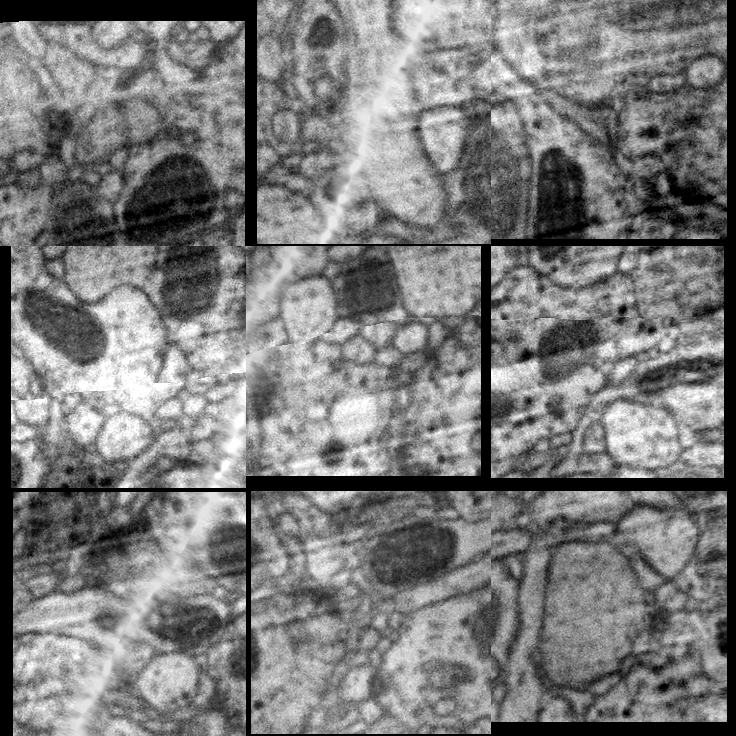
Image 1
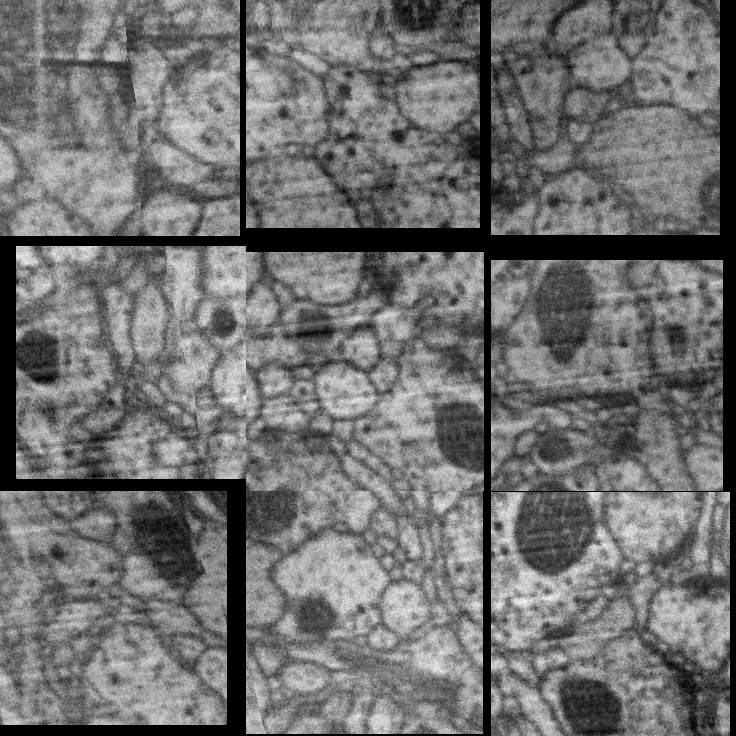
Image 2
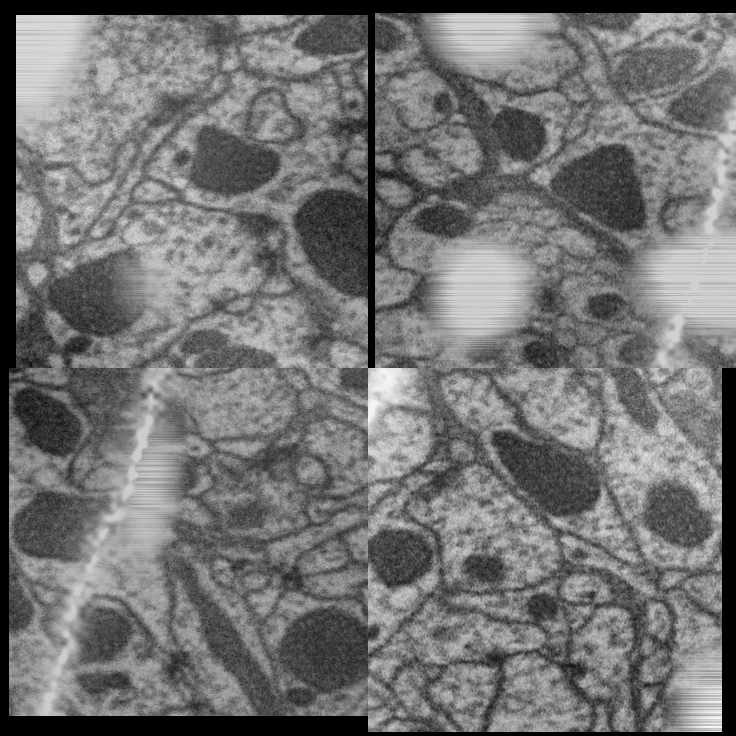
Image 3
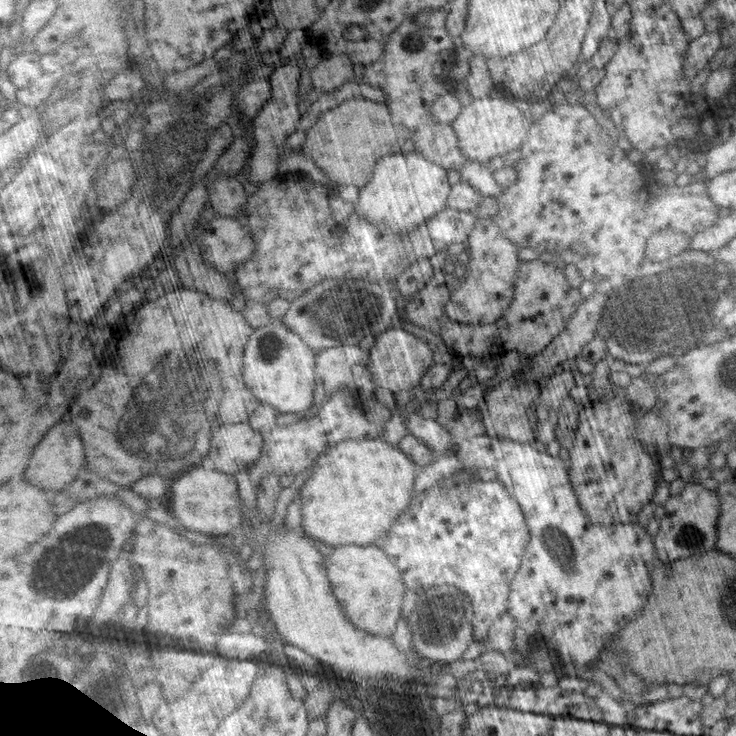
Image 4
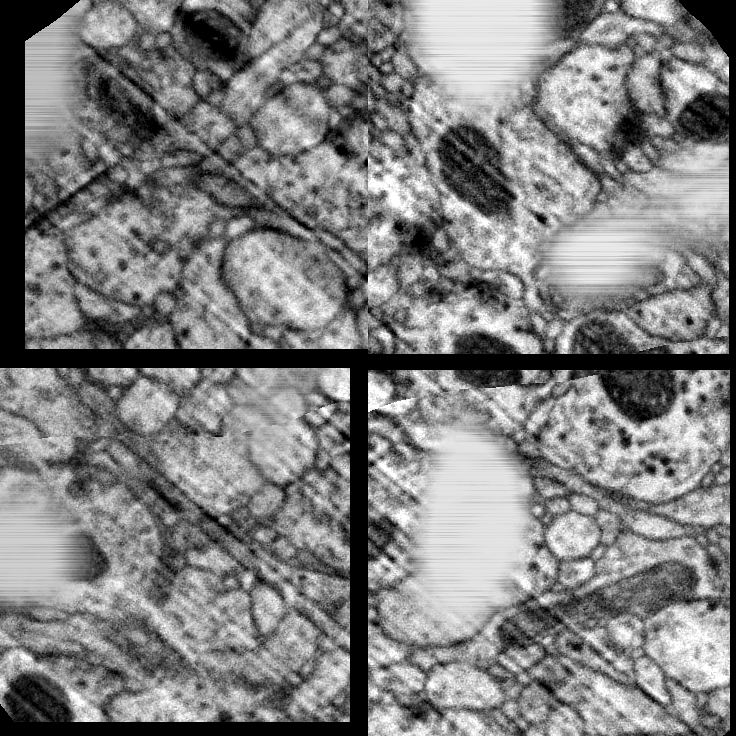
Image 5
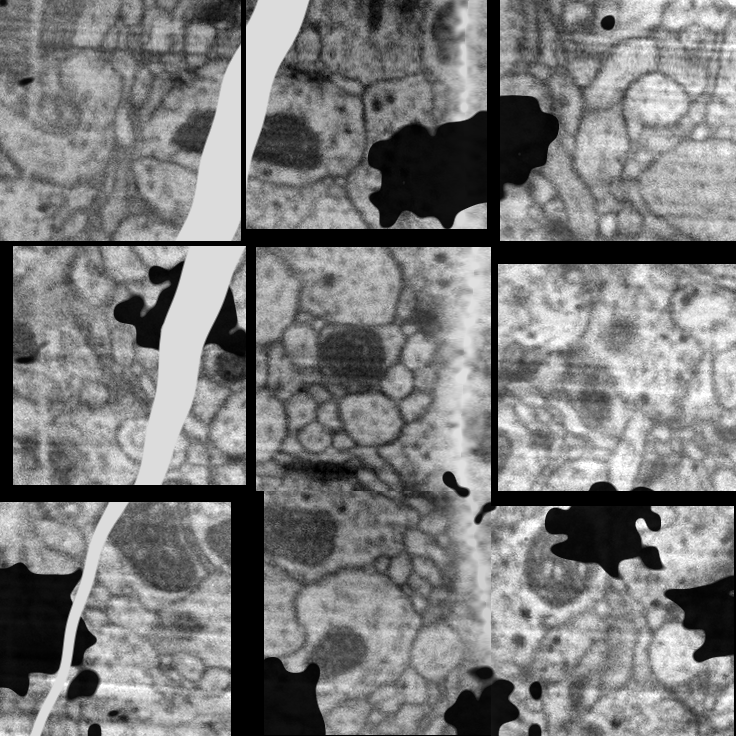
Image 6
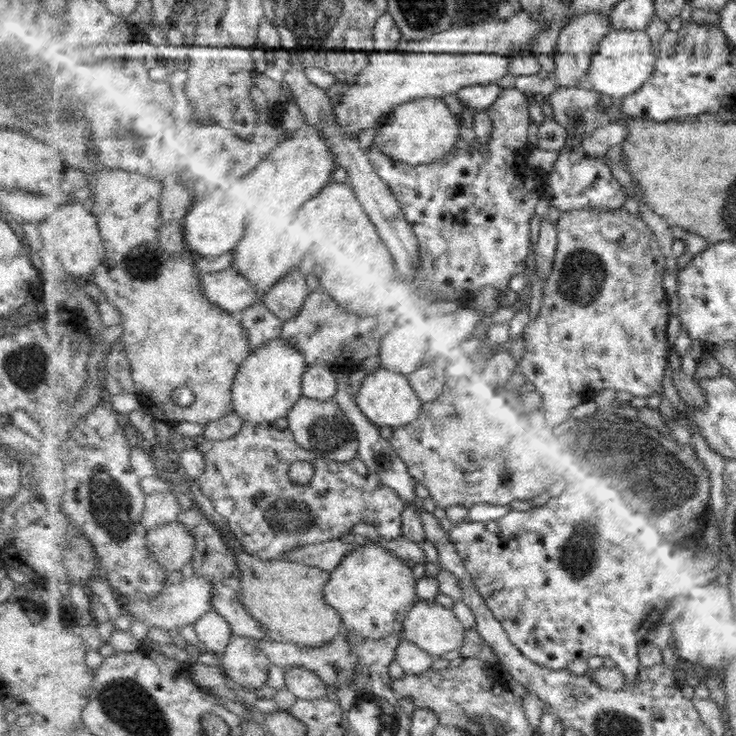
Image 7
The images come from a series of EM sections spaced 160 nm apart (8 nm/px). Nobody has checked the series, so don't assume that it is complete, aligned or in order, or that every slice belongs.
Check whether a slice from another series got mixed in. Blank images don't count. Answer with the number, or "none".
3

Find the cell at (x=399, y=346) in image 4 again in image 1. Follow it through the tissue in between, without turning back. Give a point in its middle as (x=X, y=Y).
(x=309, y=311)

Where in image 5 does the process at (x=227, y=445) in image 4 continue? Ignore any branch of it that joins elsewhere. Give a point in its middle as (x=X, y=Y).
(x=147, y=405)

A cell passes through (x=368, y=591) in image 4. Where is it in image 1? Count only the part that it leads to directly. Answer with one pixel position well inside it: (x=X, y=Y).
(x=643, y=439)

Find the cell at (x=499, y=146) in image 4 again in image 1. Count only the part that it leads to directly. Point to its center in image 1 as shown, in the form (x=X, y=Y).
(x=120, y=439)

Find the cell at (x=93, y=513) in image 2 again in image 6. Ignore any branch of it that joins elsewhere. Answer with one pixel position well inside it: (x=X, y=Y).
(x=59, y=536)

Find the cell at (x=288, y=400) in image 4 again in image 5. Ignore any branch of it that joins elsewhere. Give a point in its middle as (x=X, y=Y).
(x=283, y=444)

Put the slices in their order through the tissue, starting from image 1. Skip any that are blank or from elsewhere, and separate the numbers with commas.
1, 6, 2, 5, 7, 4

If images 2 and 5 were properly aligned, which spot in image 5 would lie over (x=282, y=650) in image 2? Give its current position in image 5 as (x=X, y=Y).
(x=500, y=648)

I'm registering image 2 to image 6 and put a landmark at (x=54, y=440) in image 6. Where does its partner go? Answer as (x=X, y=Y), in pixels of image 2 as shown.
(x=71, y=455)

